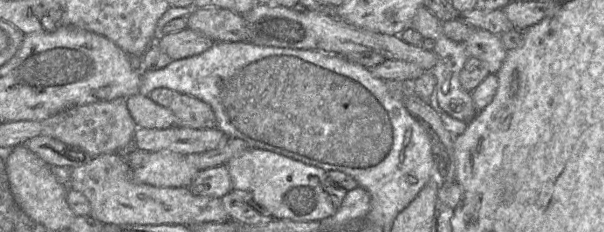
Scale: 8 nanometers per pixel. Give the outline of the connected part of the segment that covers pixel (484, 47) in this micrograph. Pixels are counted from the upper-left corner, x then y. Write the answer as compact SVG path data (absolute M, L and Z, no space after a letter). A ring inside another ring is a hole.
M474 29L462 43L468 55L481 60L491 74L500 69L507 53L500 36L483 29Z

